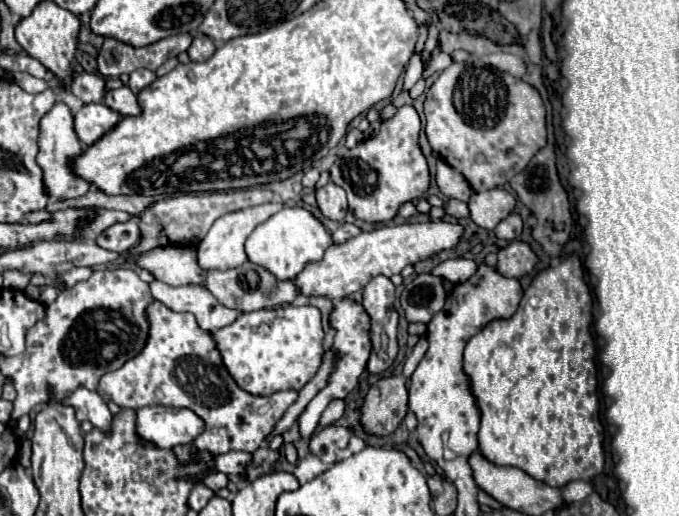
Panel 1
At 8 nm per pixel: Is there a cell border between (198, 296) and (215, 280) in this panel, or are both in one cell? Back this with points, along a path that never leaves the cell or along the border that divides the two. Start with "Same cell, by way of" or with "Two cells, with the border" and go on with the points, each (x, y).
Two cells, with the border (203, 286), (212, 293), (220, 305), (224, 305), (228, 309), (235, 309), (240, 313)

